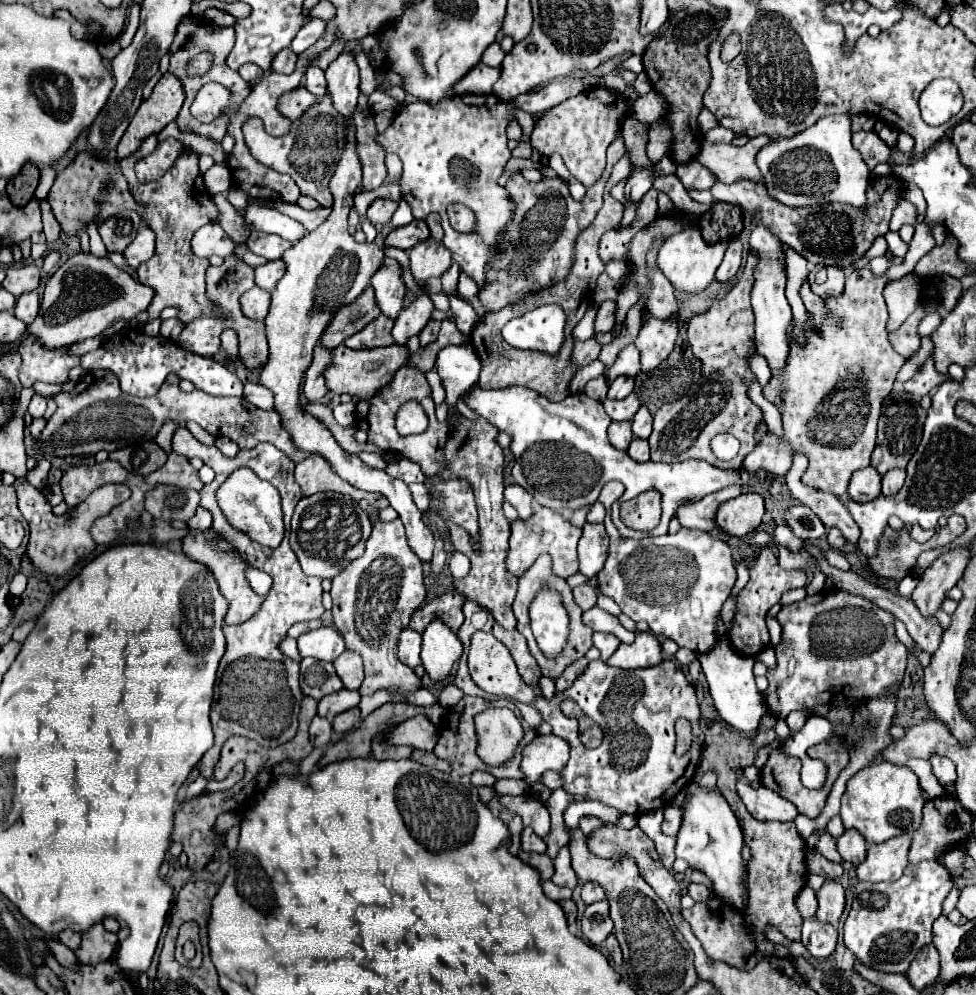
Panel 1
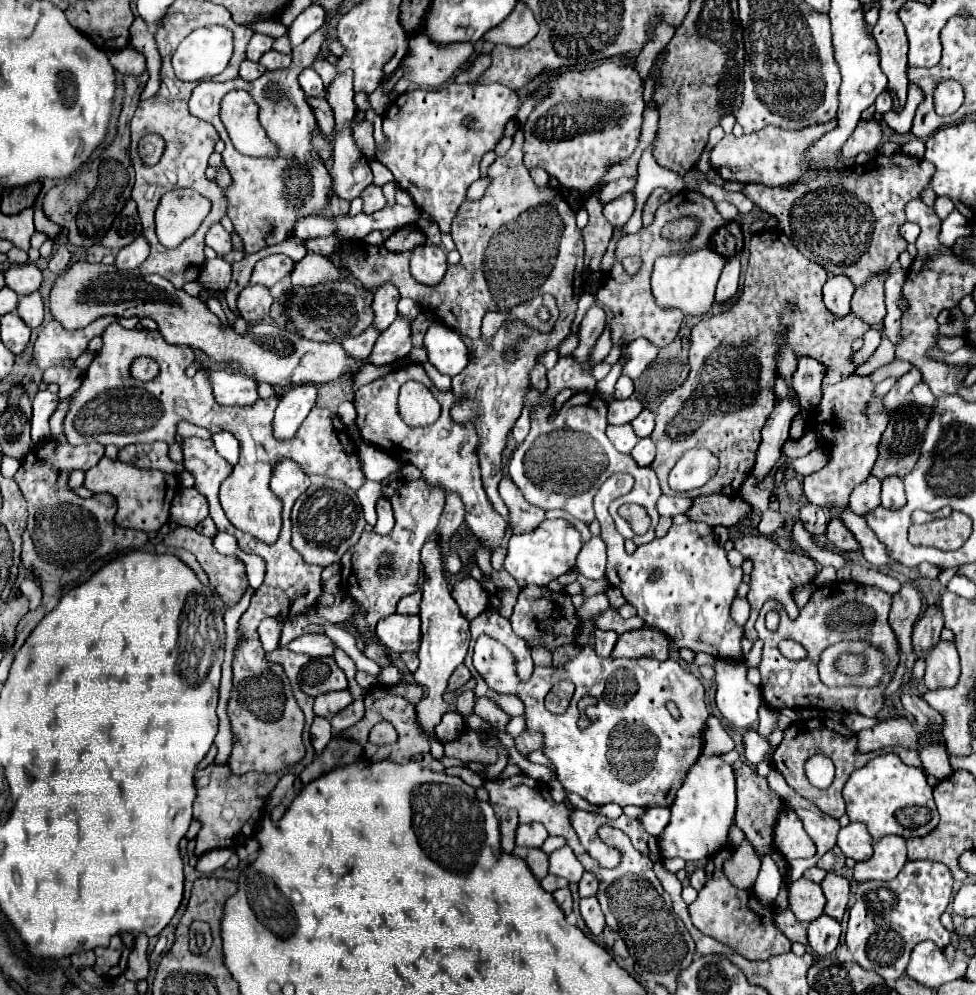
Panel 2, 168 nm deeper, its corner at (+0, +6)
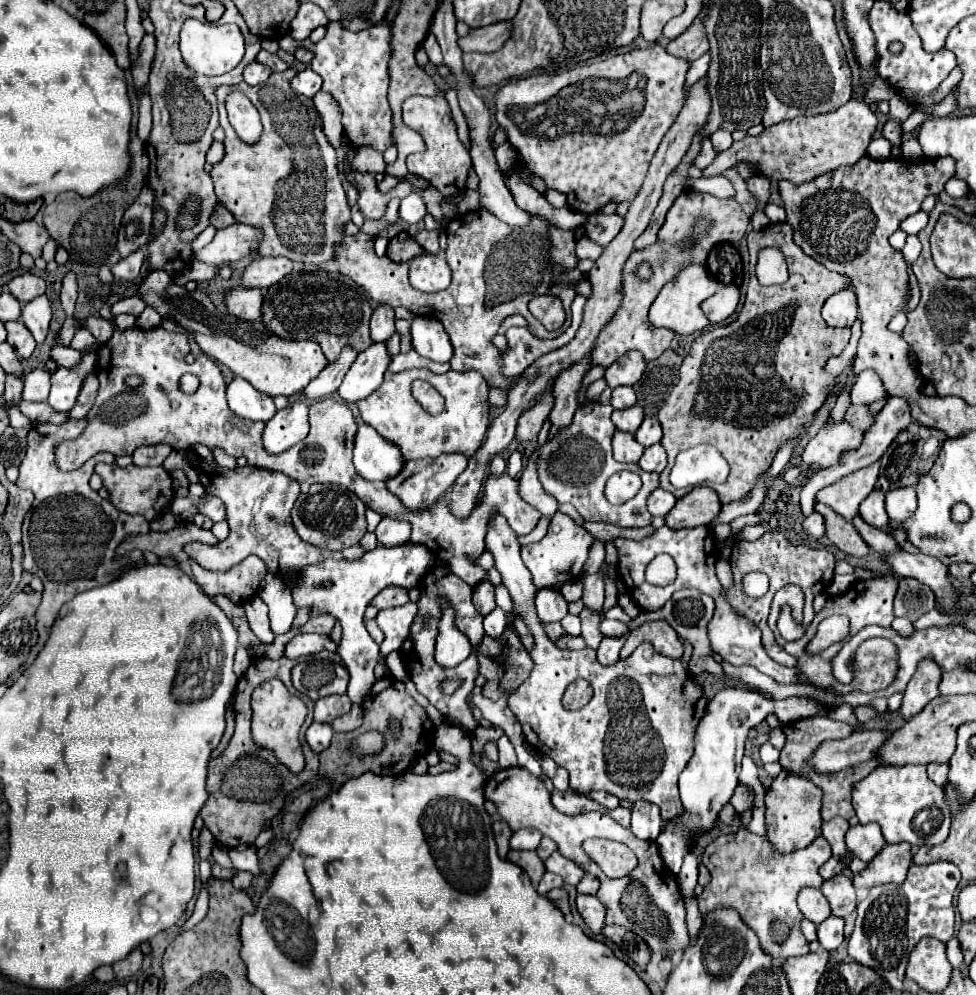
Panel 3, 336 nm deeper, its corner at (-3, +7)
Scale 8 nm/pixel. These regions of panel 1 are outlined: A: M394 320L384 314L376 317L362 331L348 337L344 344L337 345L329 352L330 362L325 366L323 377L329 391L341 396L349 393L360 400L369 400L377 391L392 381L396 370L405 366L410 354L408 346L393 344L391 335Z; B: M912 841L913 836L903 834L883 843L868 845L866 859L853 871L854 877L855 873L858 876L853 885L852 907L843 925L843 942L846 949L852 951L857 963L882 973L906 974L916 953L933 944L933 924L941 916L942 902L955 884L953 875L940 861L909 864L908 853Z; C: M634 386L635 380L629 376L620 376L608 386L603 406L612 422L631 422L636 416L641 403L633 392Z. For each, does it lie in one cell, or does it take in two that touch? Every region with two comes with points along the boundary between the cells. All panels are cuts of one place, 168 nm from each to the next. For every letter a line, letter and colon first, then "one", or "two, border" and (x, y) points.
A: two, border (344, 344), (354, 349), (376, 348), (392, 344)
B: two, border (908, 863), (901, 875), (893, 881), (856, 881)
C: two, border (633, 392), (620, 399), (606, 398)

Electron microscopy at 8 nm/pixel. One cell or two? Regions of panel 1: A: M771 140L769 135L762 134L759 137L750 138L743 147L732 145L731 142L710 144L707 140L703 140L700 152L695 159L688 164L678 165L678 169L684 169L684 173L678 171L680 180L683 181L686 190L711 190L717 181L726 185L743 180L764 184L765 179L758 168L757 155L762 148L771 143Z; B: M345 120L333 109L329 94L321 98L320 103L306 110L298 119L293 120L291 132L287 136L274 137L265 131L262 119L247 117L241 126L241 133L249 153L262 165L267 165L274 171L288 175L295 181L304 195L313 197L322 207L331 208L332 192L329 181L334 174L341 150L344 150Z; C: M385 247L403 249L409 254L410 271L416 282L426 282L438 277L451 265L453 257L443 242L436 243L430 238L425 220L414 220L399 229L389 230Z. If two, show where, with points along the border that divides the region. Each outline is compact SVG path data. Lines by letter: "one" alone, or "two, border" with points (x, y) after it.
A: two, border (694, 159), (702, 163), (717, 180)
B: one
C: two, border (429, 238), (416, 243), (408, 252)

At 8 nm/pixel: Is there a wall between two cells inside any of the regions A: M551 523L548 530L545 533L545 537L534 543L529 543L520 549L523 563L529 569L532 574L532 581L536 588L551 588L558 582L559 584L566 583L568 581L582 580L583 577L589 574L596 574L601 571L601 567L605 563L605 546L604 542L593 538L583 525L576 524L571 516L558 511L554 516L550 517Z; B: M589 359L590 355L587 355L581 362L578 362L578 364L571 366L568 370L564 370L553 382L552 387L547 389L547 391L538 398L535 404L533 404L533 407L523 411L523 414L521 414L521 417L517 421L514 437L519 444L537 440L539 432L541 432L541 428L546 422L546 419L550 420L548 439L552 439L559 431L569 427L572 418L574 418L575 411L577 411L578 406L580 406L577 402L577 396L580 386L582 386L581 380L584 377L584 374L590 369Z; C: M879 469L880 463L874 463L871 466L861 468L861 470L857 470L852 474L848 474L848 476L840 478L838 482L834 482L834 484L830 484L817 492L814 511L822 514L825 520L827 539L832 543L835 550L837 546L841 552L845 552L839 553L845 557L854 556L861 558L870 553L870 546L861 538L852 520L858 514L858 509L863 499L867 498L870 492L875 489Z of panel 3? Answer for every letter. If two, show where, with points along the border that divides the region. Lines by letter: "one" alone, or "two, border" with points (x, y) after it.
A: two, border (596, 539), (588, 549), (588, 558), (583, 566), (583, 576)
B: two, border (551, 388), (553, 404), (548, 418)
C: two, border (816, 503), (825, 503), (842, 517), (851, 521)

